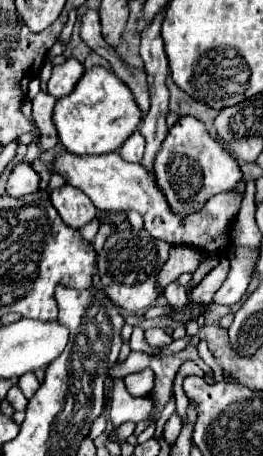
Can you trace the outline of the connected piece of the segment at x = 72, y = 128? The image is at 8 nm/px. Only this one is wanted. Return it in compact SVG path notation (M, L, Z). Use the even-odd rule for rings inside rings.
M105 67L87 69L75 89L67 97L57 99L53 111L53 125L57 129L59 143L75 155L101 155L117 151L137 129L139 121L141 113L133 103L131 91Z

